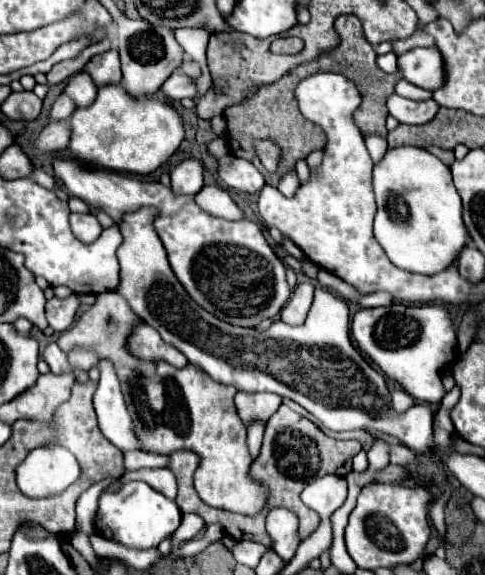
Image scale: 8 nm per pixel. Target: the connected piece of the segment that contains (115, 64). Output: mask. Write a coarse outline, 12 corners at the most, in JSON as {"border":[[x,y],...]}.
{"border":[[118,49],[94,55],[84,71],[96,85],[120,83]]}

